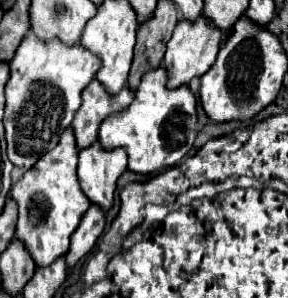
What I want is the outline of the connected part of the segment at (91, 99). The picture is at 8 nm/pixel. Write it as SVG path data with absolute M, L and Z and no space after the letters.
M96 78L86 86L86 92L82 92L82 106L72 120L78 148L90 146L98 136L102 120L114 112L124 110L134 98L134 92L126 86L122 88L122 92L118 92L118 96L110 98L108 94L110 92L104 92L102 84L98 84Z

